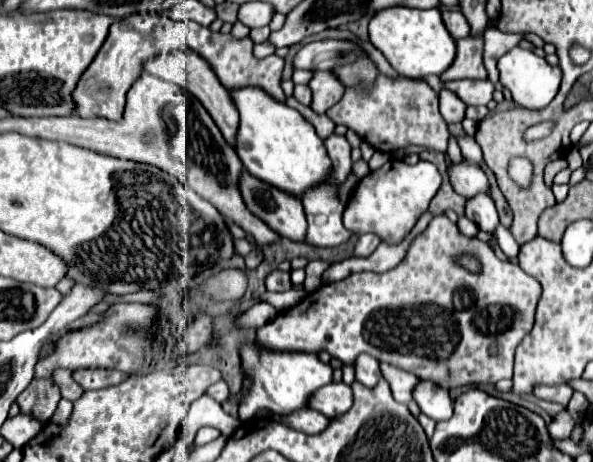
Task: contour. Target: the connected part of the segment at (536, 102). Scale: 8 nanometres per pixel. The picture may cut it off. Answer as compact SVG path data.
M514 47L504 57L500 57L498 71L500 71L502 85L512 93L514 105L530 111L544 109L556 97L560 87L560 77L562 77L560 67L548 65L544 57L538 57L530 49L522 49L522 47Z

